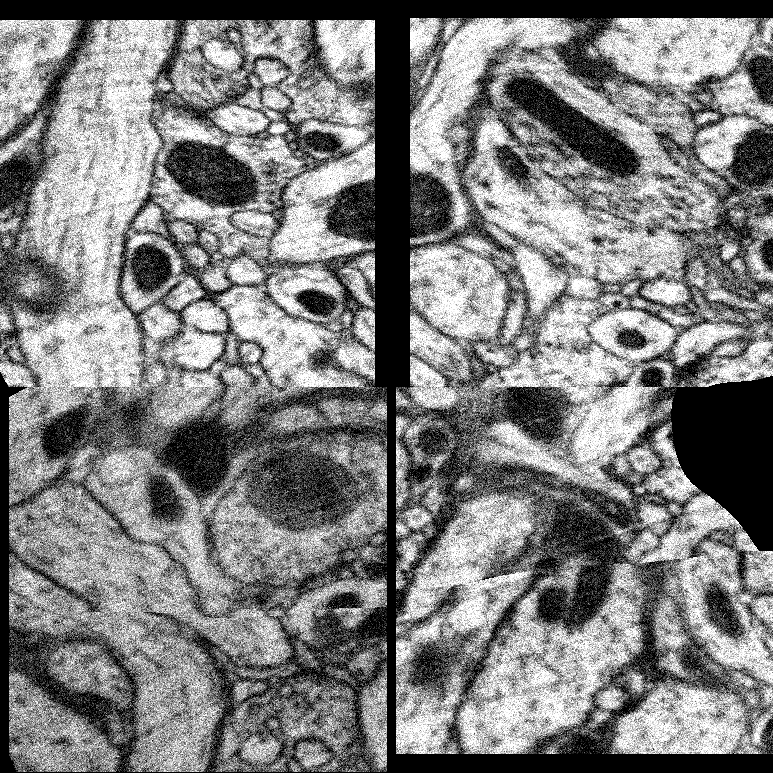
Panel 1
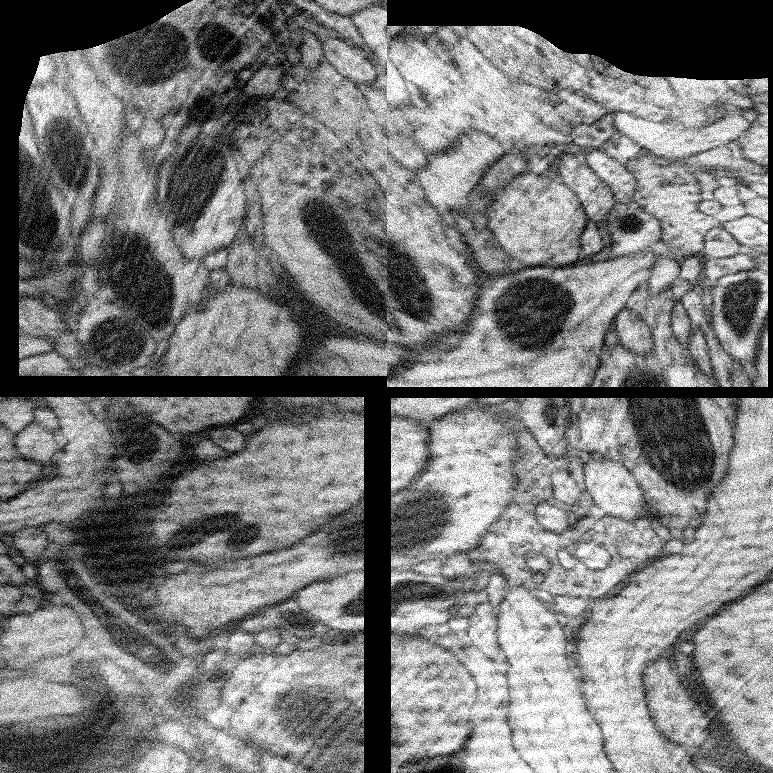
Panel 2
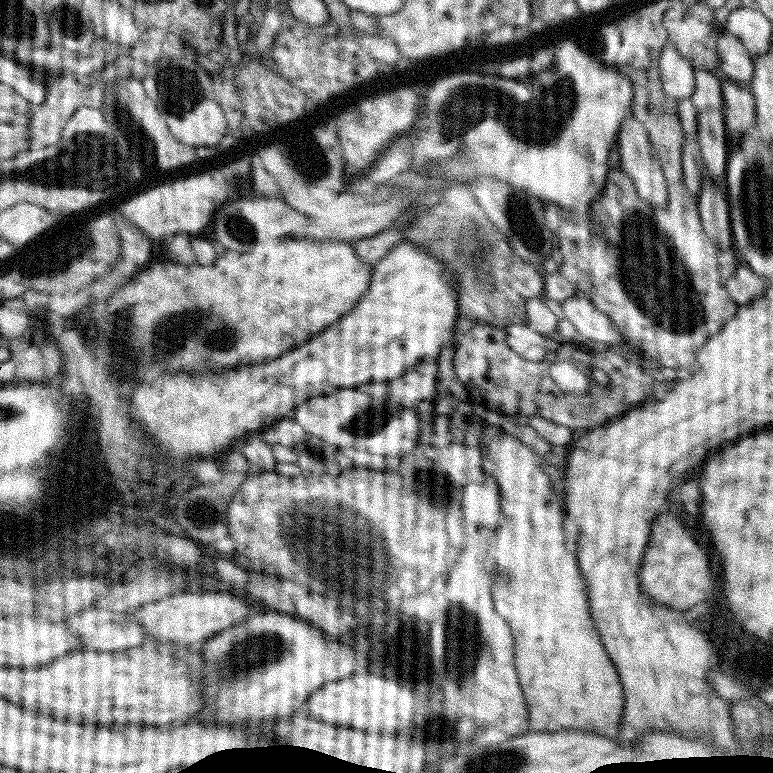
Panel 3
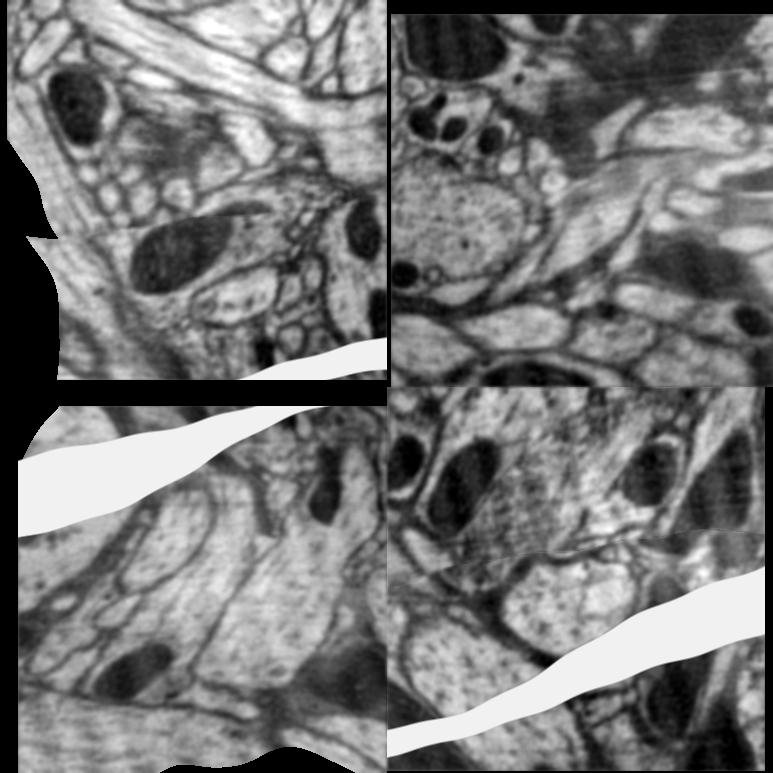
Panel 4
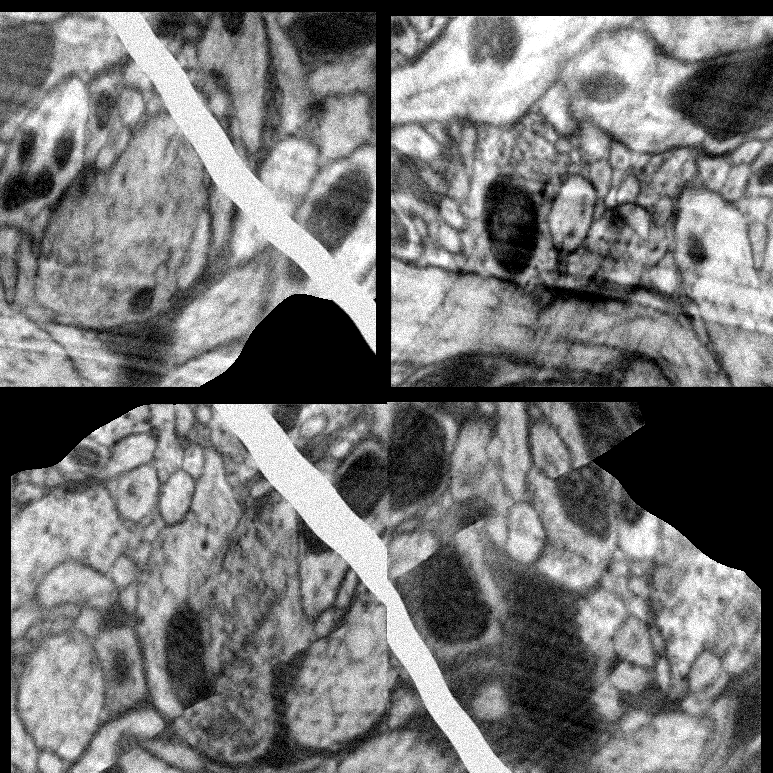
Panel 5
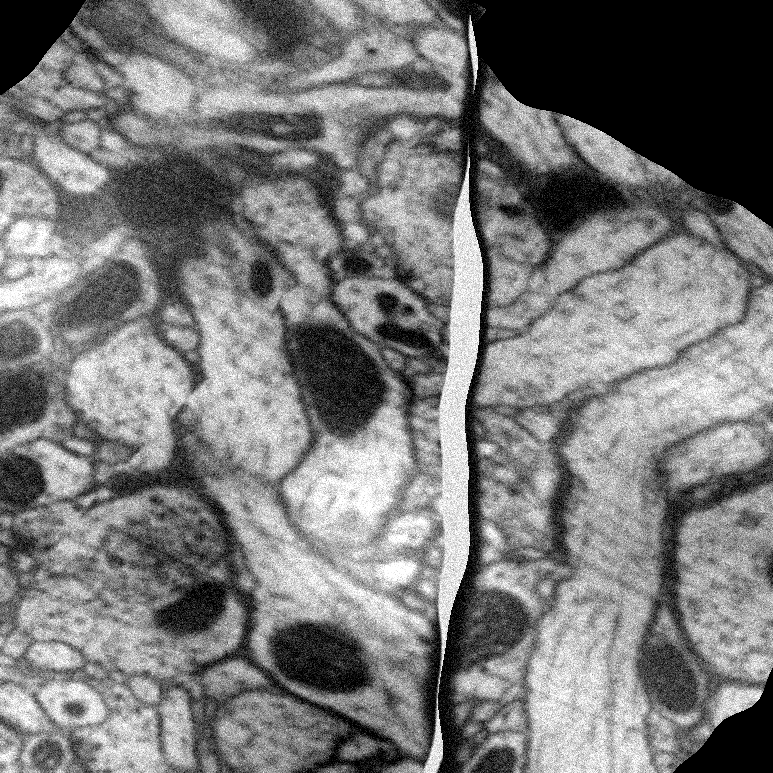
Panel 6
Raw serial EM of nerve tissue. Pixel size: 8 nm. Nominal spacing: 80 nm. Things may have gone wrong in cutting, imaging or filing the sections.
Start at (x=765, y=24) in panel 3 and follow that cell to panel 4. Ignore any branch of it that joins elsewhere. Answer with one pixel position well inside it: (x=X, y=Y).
(x=42, y=50)

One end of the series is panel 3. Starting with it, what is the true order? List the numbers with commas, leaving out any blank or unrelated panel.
3, 1, 2, 6, 5, 4

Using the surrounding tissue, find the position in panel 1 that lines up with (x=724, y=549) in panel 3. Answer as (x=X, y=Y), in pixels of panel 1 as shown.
(x=61, y=702)

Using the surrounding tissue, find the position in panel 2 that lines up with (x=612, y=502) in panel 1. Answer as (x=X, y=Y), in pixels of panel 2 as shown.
(x=61, y=574)

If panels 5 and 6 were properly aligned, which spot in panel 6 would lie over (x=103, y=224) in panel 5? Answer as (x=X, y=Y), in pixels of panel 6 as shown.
(x=434, y=253)

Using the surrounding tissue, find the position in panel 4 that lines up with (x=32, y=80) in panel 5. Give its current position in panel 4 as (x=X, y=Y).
(x=467, y=68)

